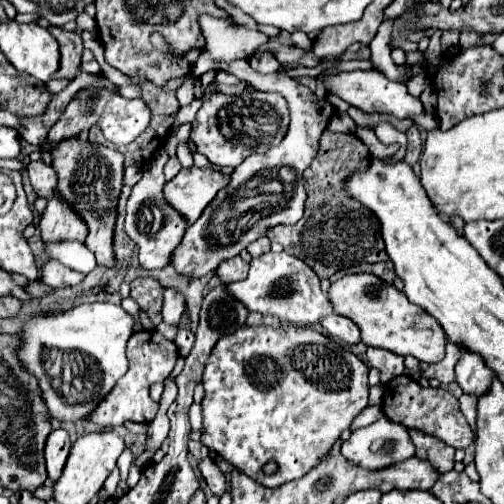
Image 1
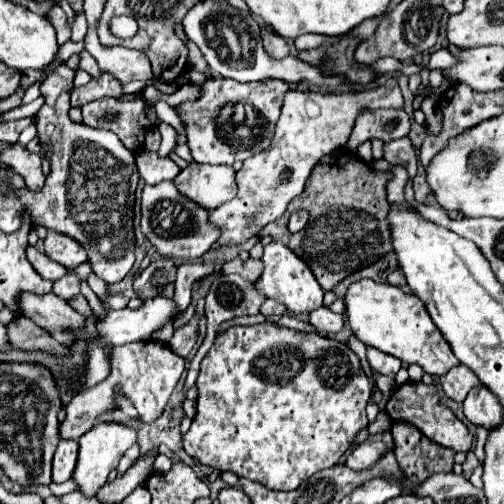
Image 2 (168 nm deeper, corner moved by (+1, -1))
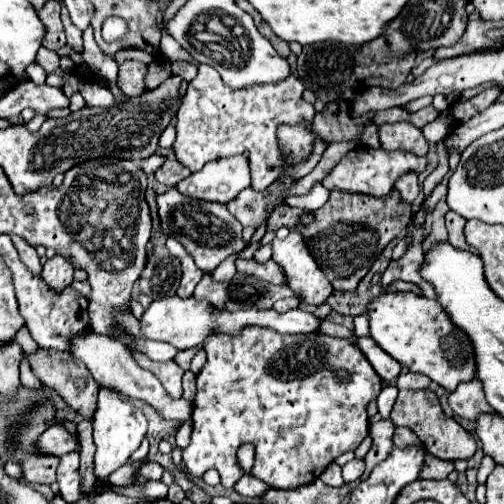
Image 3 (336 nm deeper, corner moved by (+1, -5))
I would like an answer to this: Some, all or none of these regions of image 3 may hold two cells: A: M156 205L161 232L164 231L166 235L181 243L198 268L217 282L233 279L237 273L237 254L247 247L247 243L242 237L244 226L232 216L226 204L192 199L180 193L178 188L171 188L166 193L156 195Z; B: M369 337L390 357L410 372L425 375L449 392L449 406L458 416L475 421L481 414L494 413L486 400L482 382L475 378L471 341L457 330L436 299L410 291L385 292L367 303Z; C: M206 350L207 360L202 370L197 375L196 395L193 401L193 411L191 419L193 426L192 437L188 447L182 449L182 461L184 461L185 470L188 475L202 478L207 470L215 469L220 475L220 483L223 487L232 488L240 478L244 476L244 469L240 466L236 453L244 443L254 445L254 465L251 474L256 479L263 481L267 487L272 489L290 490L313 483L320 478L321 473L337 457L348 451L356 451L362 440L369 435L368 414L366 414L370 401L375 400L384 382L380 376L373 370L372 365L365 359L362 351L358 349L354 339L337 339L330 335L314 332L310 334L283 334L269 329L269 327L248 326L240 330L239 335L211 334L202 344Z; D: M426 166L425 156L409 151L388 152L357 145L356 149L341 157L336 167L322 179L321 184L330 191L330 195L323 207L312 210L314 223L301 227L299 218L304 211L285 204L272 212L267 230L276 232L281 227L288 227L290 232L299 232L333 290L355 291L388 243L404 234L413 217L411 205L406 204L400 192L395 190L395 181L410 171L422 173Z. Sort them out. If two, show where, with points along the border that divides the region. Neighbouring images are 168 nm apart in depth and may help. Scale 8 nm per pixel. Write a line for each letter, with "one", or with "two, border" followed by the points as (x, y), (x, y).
A: two, border (236, 254), (233, 253), (226, 256), (209, 274)
B: two, border (474, 378), (461, 382), (449, 392)
C: one
D: two, border (394, 188), (380, 196), (339, 189), (329, 190)

